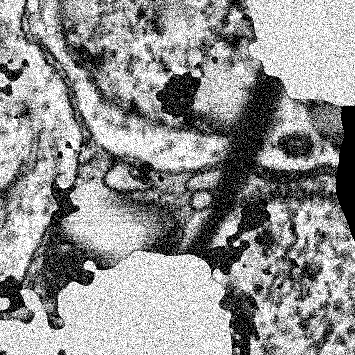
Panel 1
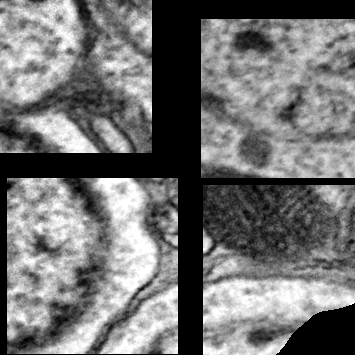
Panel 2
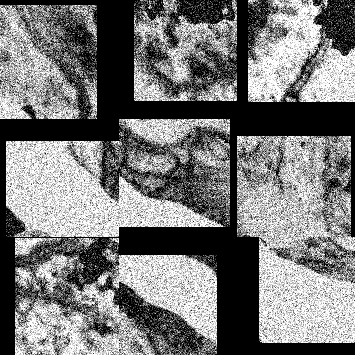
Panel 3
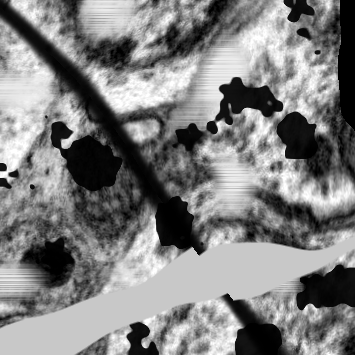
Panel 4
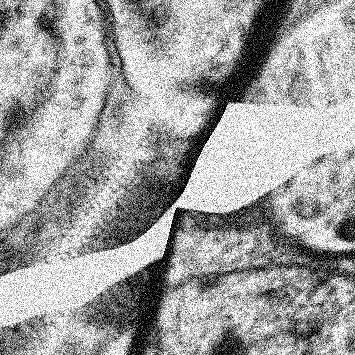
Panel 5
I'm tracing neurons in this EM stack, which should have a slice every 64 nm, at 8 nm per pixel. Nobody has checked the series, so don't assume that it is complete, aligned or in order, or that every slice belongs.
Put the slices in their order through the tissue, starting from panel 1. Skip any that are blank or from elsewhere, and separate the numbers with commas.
1, 5, 2, 3, 4

